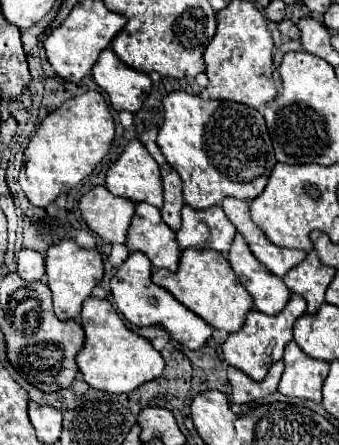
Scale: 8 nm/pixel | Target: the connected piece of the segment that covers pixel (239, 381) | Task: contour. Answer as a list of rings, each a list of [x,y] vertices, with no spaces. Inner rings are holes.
[[[281,361],[271,365],[271,369],[263,381],[253,381],[243,371],[239,371],[235,367],[227,367],[227,379],[233,387],[231,399],[241,405],[241,403],[251,403],[255,399],[261,399],[269,393],[275,393],[281,375],[283,375],[283,363]]]

